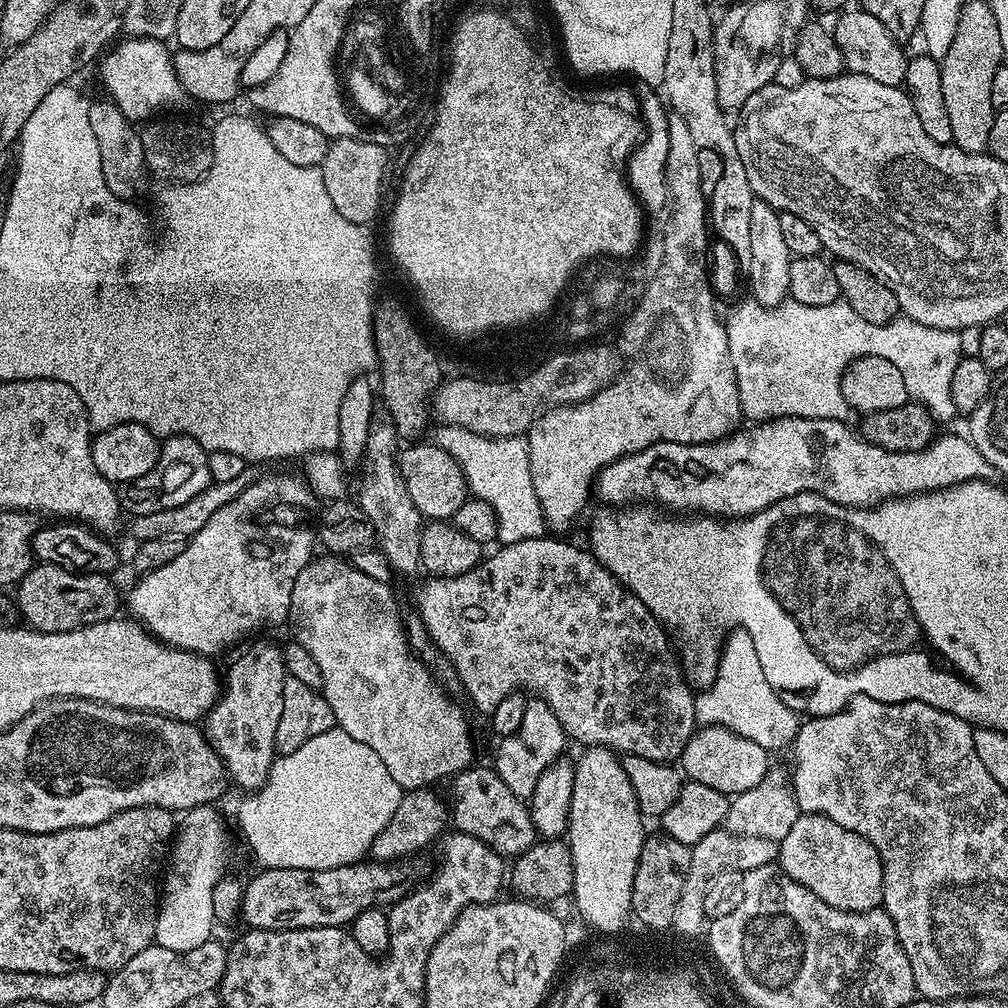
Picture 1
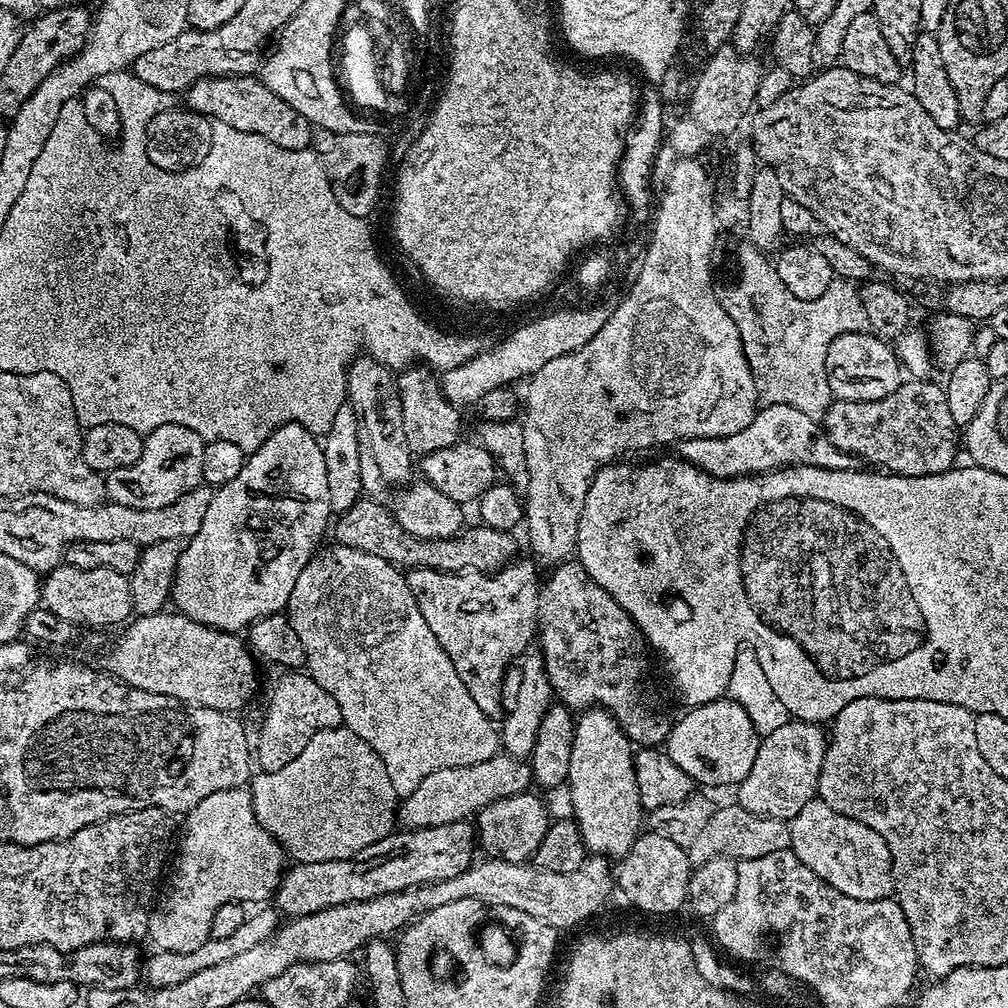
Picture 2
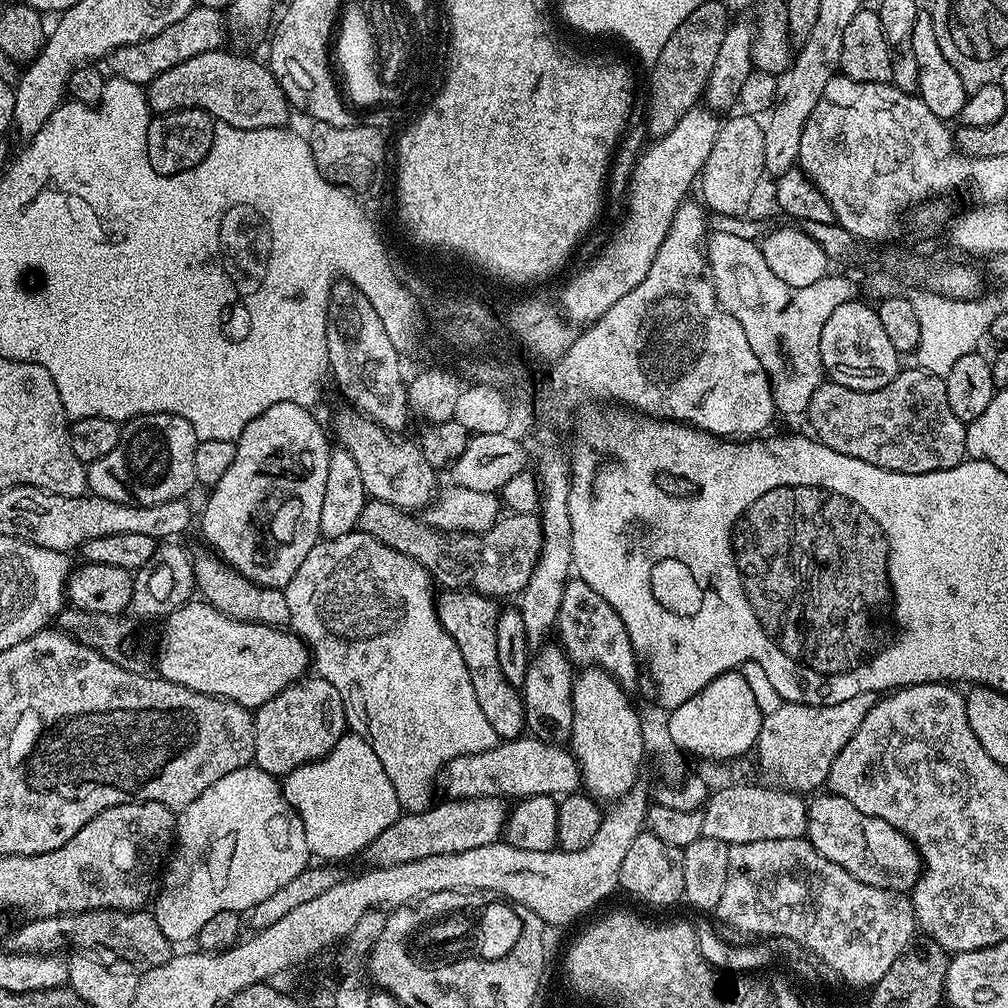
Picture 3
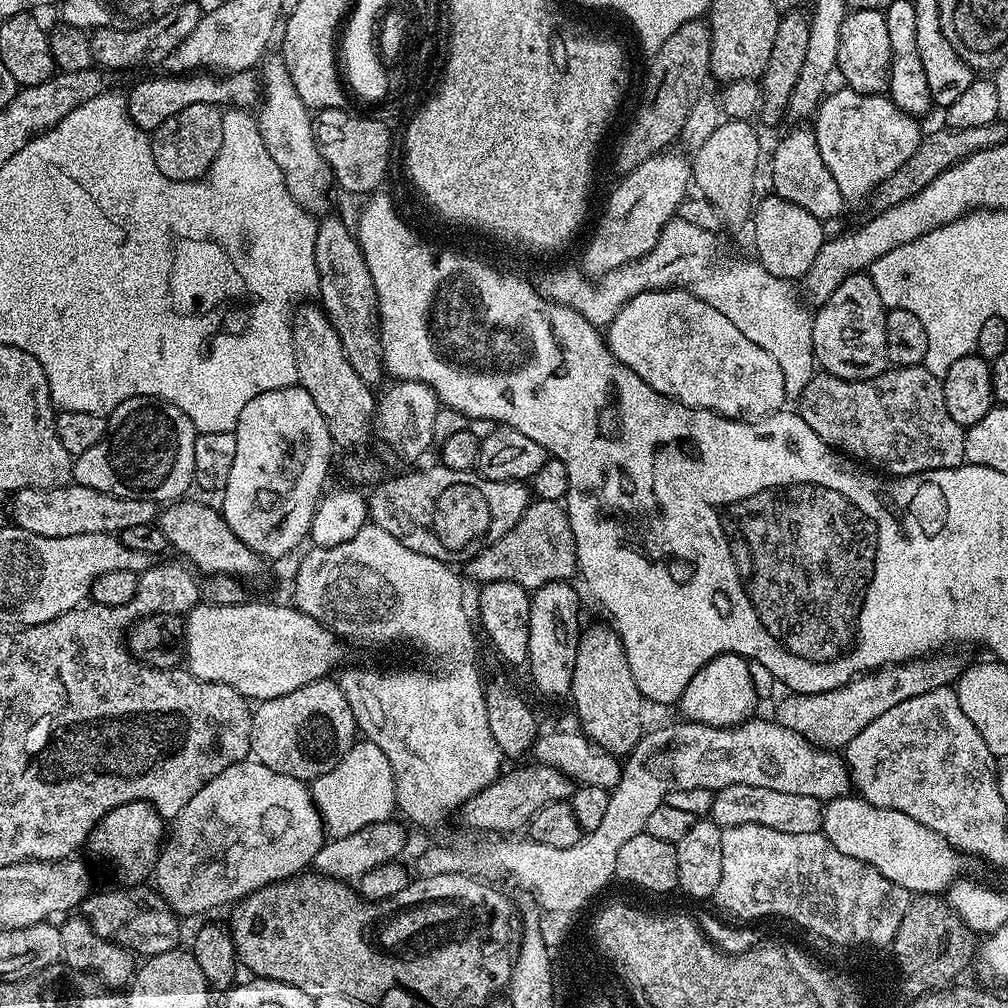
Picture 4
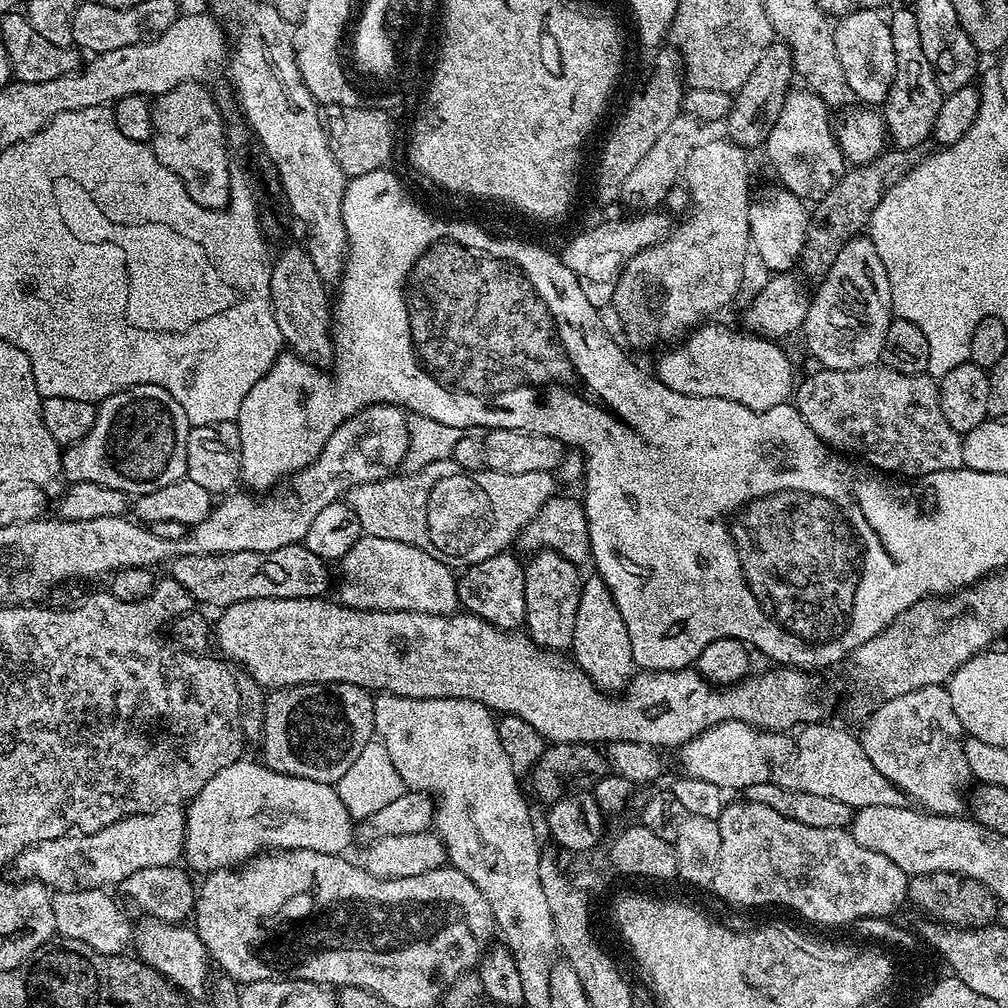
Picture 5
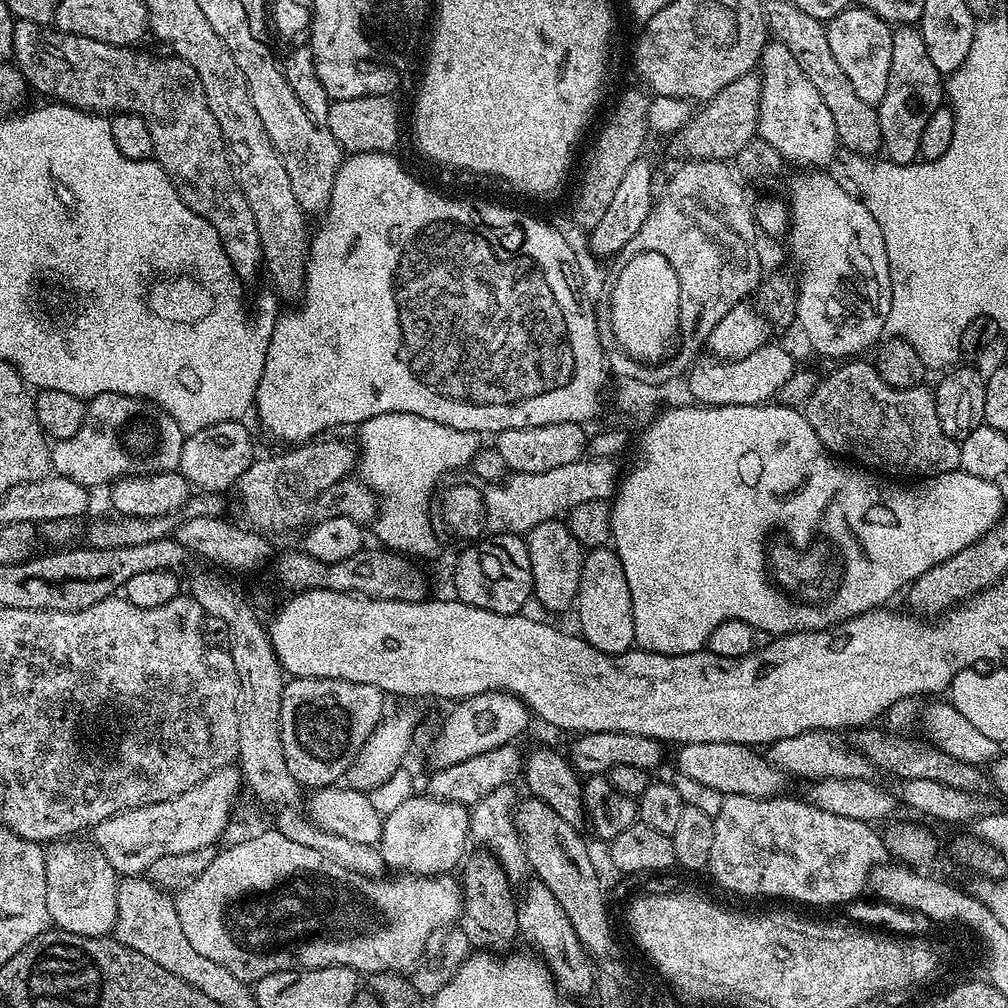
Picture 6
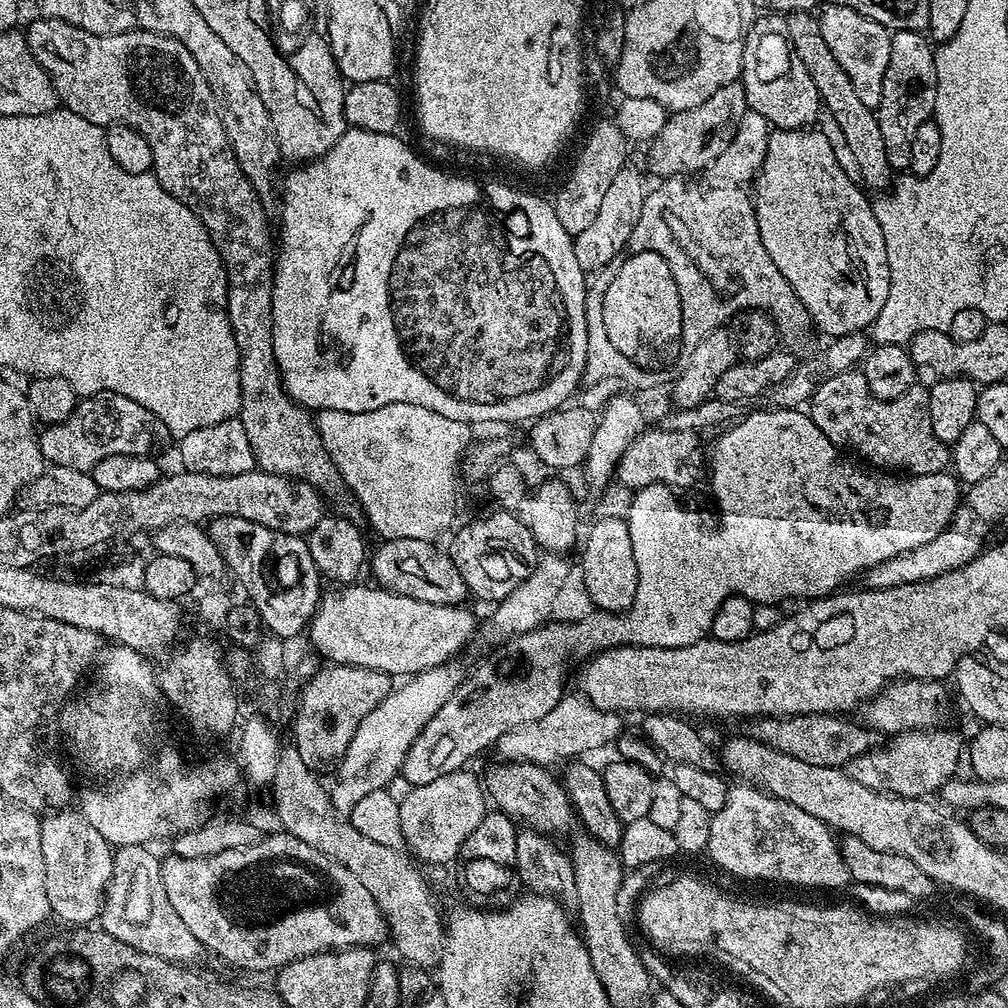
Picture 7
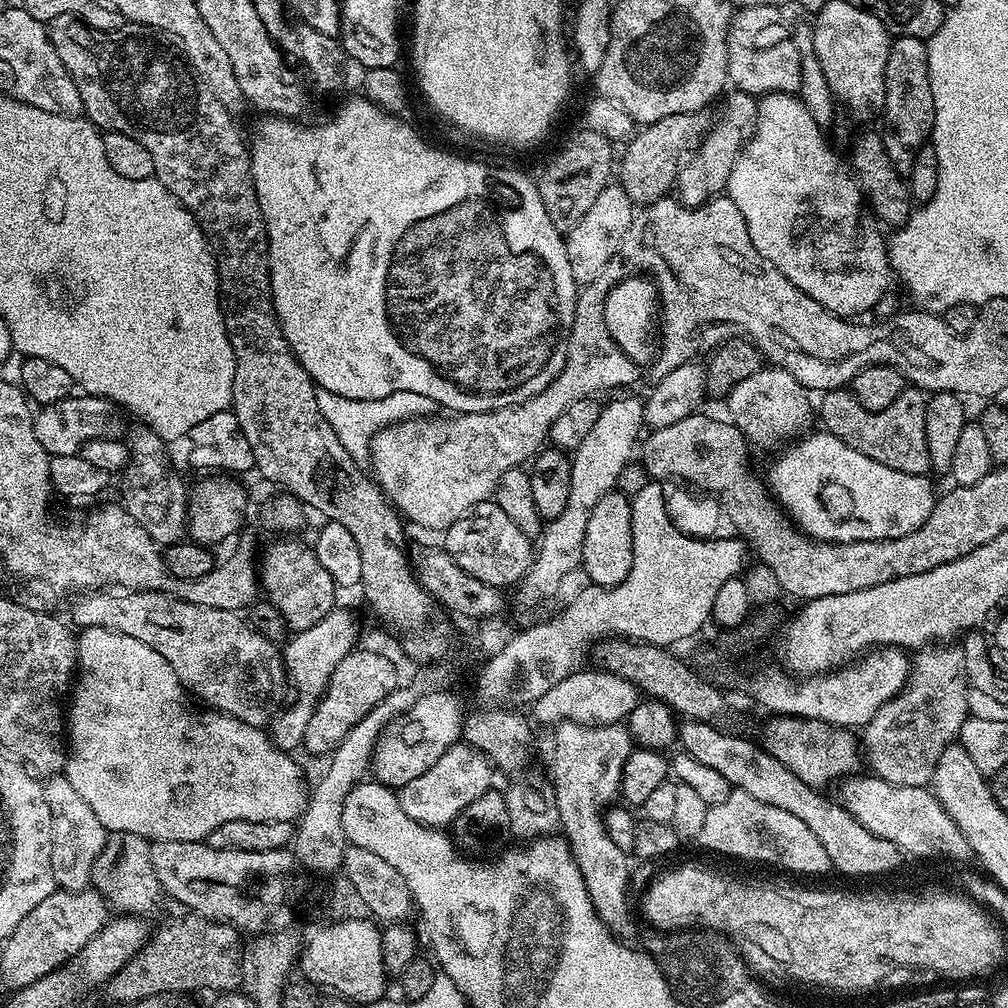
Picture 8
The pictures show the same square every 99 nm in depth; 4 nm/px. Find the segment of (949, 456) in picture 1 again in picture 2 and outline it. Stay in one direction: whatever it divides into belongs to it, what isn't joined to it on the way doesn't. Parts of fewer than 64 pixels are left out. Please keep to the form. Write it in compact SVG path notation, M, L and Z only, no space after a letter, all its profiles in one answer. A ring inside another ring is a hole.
M764 404L757 411L756 417L746 426L746 430L738 430L738 434L730 434L722 438L694 438L679 441L679 455L690 464L695 464L701 472L718 476L721 480L731 480L738 476L754 476L761 472L775 472L778 468L802 466L818 466L838 470L852 468L853 457L838 450L834 442L824 432L824 425L810 414L802 414L802 410L794 410L794 406L781 404Z

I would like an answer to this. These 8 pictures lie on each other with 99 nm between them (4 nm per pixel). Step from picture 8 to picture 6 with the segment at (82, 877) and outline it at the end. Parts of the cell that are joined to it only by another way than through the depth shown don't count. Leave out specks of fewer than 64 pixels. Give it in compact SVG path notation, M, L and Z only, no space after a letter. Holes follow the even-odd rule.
M59 840L51 843L45 851L46 860L46 906L49 921L59 930L79 936L105 936L114 929L117 920L118 874L107 858L95 846L85 848L75 840Z

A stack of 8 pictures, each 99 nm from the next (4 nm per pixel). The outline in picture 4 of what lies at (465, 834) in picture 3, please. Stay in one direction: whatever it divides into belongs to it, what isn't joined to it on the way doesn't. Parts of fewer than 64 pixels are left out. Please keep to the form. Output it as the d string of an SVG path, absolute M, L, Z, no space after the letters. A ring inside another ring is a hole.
M536 762L530 768L516 768L513 772L507 772L497 776L493 784L470 797L459 809L458 816L464 819L466 827L490 832L486 834L516 834L519 828L527 829L531 825L534 814L538 814L542 806L572 799L573 779L550 765Z

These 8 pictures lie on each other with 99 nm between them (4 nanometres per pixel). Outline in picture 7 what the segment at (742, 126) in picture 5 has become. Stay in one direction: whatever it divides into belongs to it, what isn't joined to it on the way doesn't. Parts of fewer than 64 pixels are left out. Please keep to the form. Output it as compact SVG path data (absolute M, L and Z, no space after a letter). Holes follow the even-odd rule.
M737 82L722 86L722 90L710 94L702 106L694 106L694 110L671 113L650 142L653 174L656 178L680 178L688 174L684 172L711 169L718 154L734 142L734 134L738 134L738 126L742 126L742 118L749 110L744 85Z

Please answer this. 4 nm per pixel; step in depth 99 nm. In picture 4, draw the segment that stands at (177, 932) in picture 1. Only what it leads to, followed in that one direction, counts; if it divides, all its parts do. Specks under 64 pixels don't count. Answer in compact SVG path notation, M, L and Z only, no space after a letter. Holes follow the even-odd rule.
M255 758L240 760L234 766L226 766L226 770L222 770L222 774L218 774L218 778L210 778L210 782L206 782L206 786L202 786L202 790L198 790L198 794L194 794L194 798L190 798L190 802L186 802L186 806L182 806L182 810L176 815L175 820L171 821L170 831L167 833L160 850L160 857L156 859L154 887L160 893L160 897L171 906L173 912L181 917L196 916L199 912L208 912L211 908L220 908L223 904L235 905L250 895L251 892L265 888L267 884L276 884L280 880L288 880L303 873L311 865L312 860L318 854L318 850L325 842L324 820L319 809L316 808L309 785L305 781L290 778L290 774L278 774L278 770L270 770L270 766L262 766Z

